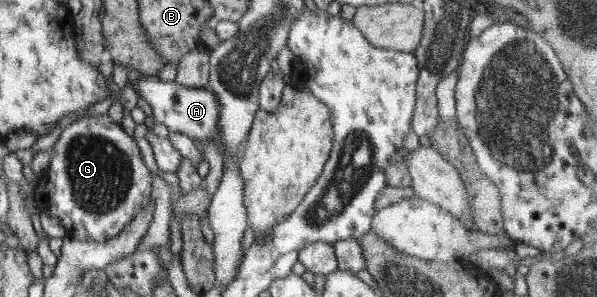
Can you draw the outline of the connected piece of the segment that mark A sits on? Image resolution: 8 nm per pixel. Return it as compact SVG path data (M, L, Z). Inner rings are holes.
M147 76L134 84L134 90L136 100L143 97L151 106L156 124L165 125L170 133L189 135L203 143L212 142L220 153L224 152L215 124L219 120L220 104L211 87L189 88L176 81L164 82L156 76Z

